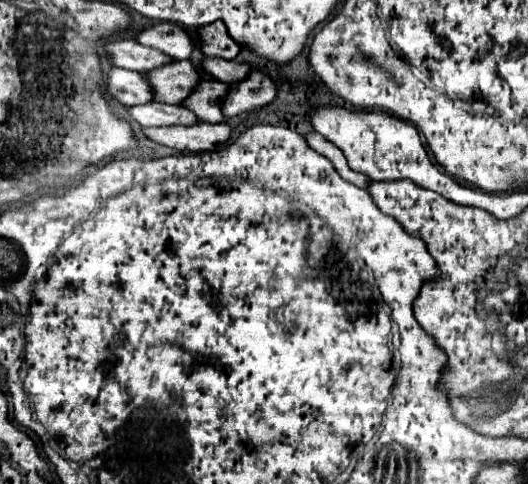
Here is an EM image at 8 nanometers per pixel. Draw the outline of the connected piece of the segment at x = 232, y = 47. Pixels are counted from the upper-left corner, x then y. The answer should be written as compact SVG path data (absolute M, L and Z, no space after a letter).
M214 21L212 25L204 25L198 29L202 39L202 51L208 57L234 59L240 53L240 45L228 35L228 29L222 21Z

